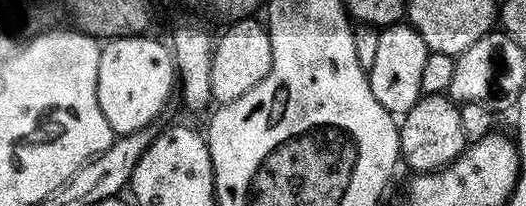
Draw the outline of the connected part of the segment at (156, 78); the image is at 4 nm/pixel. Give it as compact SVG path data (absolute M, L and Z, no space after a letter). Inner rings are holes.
M150 35L121 36L107 40L102 45L100 55L100 71L96 83L96 95L100 103L100 111L104 111L104 119L108 119L115 134L135 133L138 129L147 128L150 120L161 111L170 97L170 91L176 87L176 66L171 50L166 49Z

